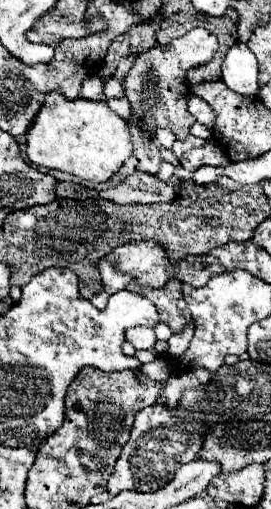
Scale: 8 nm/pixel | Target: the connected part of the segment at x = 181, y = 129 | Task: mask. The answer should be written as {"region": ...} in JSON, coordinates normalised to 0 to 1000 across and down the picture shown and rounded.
{"region":[[[727,55],[690,63],[675,75],[653,75],[609,90],[572,90],[565,98],[535,98],[535,106],[498,114],[476,145],[454,153],[454,177],[483,204],[483,228],[542,271],[565,271],[572,251],[631,255],[653,275],[690,275],[705,267],[697,255],[720,244],[720,232],[690,220],[697,161],[683,141],[712,130],[764,126],[801,90],[801,75],[771,59]]]}

